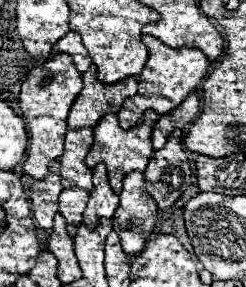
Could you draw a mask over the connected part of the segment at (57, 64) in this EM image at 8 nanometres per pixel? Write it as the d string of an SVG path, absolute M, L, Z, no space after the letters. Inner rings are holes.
M54 54L50 60L46 60L40 66L34 66L28 74L28 78L22 84L20 92L20 110L26 118L26 126L30 132L30 146L28 146L28 158L24 162L24 172L32 178L40 180L50 172L50 162L54 158L62 156L64 150L64 134L68 130L66 118L68 110L76 100L76 94L82 90L82 76L74 66L74 60L70 54Z

